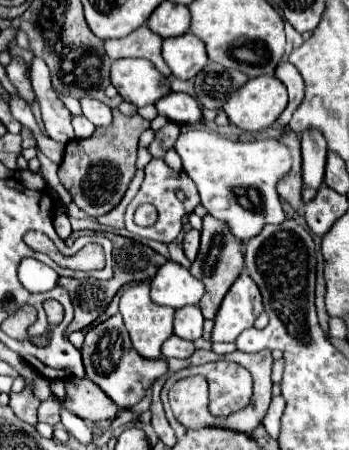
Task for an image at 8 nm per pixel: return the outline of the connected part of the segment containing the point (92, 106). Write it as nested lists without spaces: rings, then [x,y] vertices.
[[[83,97],[81,99],[81,109],[83,109],[83,115],[95,125],[95,127],[109,127],[113,123],[113,115],[111,115],[111,109],[97,101],[97,99],[91,99],[91,97]]]

